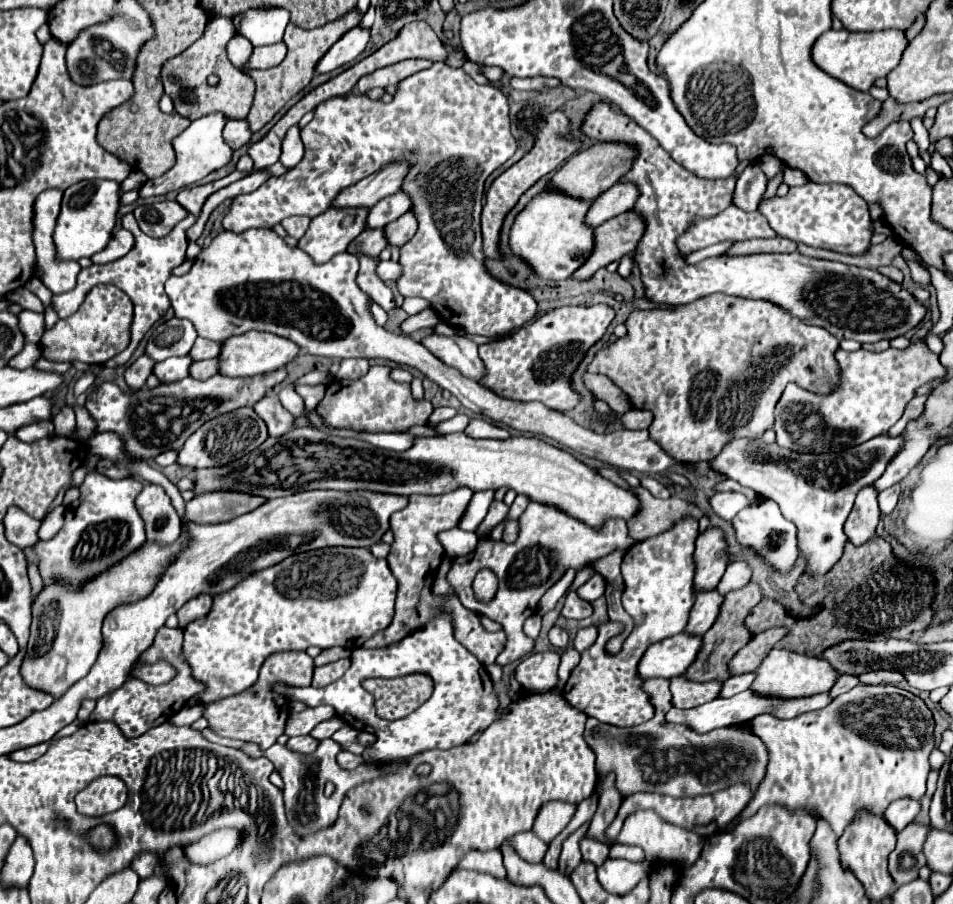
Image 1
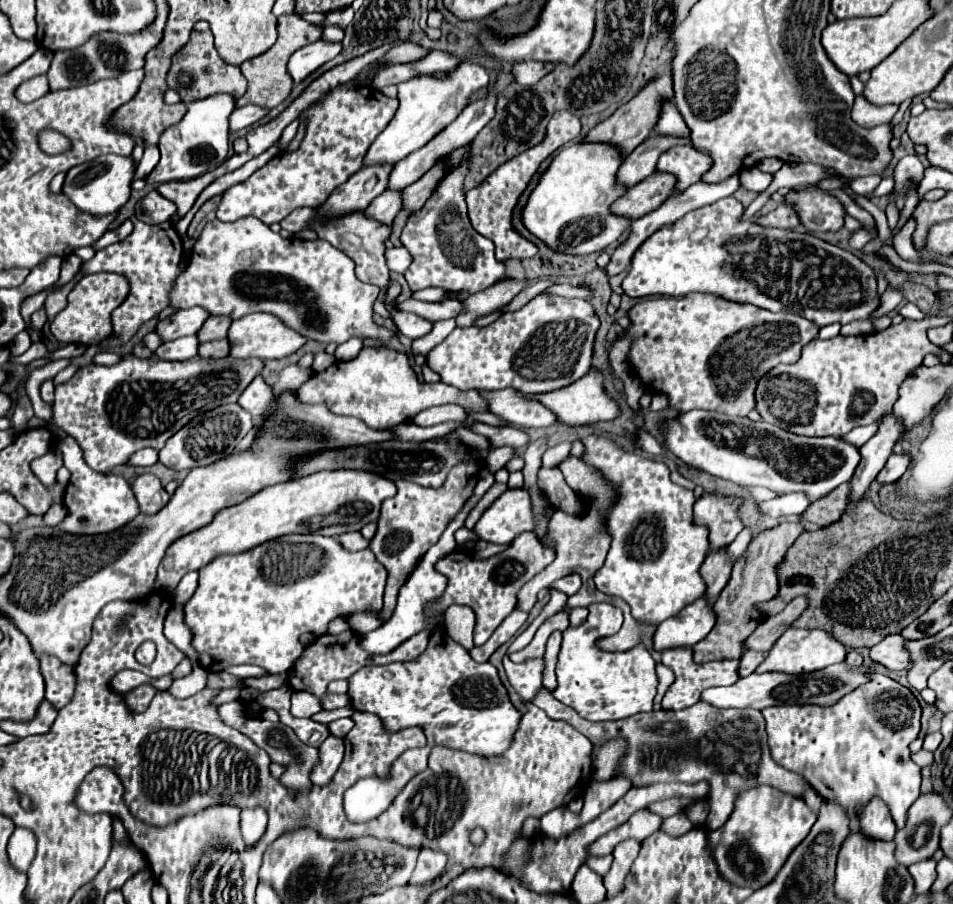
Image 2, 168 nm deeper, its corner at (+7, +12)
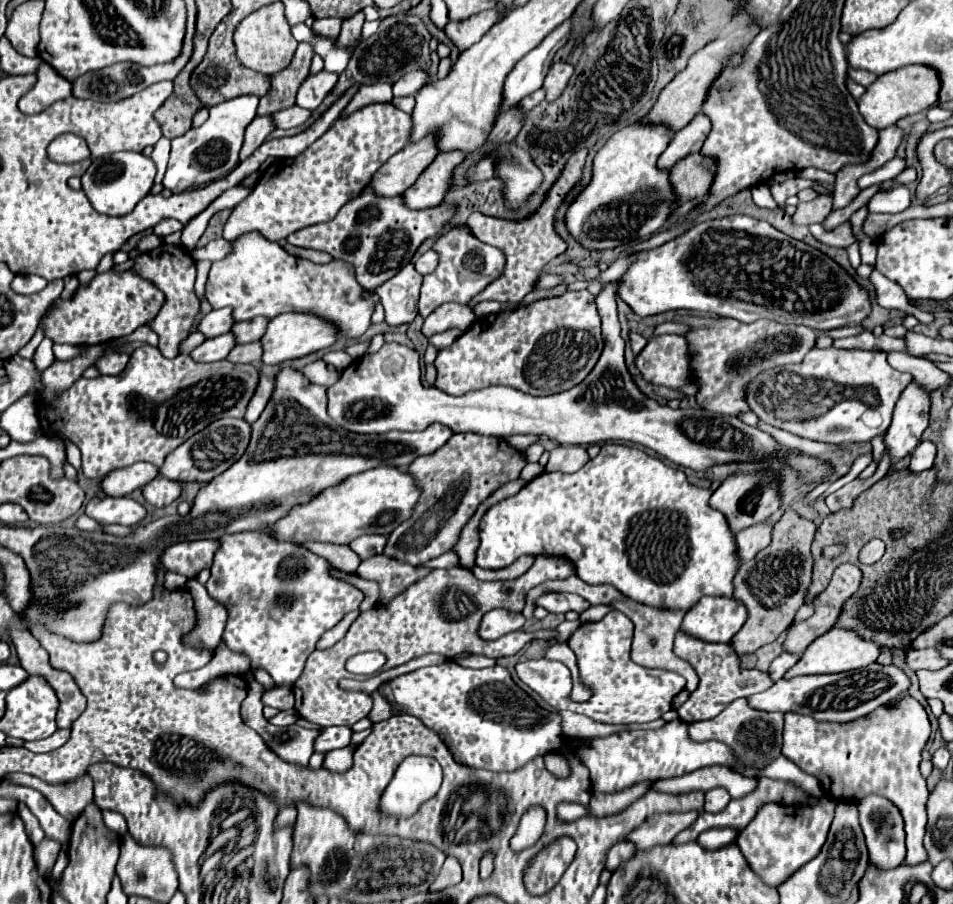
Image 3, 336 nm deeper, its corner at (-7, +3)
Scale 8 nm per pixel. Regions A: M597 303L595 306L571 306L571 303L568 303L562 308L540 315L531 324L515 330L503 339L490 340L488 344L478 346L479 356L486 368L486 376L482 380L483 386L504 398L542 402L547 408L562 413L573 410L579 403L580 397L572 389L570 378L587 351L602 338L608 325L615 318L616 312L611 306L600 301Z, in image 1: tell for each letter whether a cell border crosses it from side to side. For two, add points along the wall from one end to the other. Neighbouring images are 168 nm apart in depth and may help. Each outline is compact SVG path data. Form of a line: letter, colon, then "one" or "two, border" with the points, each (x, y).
A: one

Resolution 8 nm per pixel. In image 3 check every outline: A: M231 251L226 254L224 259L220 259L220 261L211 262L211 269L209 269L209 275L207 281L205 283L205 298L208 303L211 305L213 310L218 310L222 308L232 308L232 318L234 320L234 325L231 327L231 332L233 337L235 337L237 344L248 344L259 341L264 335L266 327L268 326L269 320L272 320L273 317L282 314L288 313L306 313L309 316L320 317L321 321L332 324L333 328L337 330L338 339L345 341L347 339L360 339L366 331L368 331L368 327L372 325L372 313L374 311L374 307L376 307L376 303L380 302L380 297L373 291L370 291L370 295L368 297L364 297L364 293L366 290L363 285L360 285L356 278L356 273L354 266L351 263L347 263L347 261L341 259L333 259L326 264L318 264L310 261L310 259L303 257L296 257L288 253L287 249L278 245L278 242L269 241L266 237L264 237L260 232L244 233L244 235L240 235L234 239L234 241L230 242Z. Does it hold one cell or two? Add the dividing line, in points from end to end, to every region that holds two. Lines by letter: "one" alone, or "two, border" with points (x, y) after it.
A: two, border (268, 320), (264, 316), (258, 315), (248, 320), (234, 322)

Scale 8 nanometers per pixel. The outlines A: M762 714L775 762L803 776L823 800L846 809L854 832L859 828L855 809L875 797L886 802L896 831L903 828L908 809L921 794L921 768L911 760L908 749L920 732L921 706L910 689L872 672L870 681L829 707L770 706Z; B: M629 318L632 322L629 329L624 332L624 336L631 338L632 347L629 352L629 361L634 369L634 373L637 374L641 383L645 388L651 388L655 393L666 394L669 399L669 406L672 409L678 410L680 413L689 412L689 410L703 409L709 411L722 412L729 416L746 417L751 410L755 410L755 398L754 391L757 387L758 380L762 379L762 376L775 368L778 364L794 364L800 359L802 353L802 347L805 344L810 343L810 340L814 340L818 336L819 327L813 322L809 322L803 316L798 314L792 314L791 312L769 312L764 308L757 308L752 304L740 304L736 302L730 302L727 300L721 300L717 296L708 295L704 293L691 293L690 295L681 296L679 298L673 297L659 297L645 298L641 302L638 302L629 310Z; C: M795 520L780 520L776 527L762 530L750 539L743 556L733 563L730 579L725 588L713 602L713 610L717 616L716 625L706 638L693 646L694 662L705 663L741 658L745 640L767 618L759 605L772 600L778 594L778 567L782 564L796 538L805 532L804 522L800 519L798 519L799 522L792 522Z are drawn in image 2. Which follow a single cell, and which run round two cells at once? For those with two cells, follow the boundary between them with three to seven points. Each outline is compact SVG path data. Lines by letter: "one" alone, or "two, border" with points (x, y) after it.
A: one
B: one
C: one

